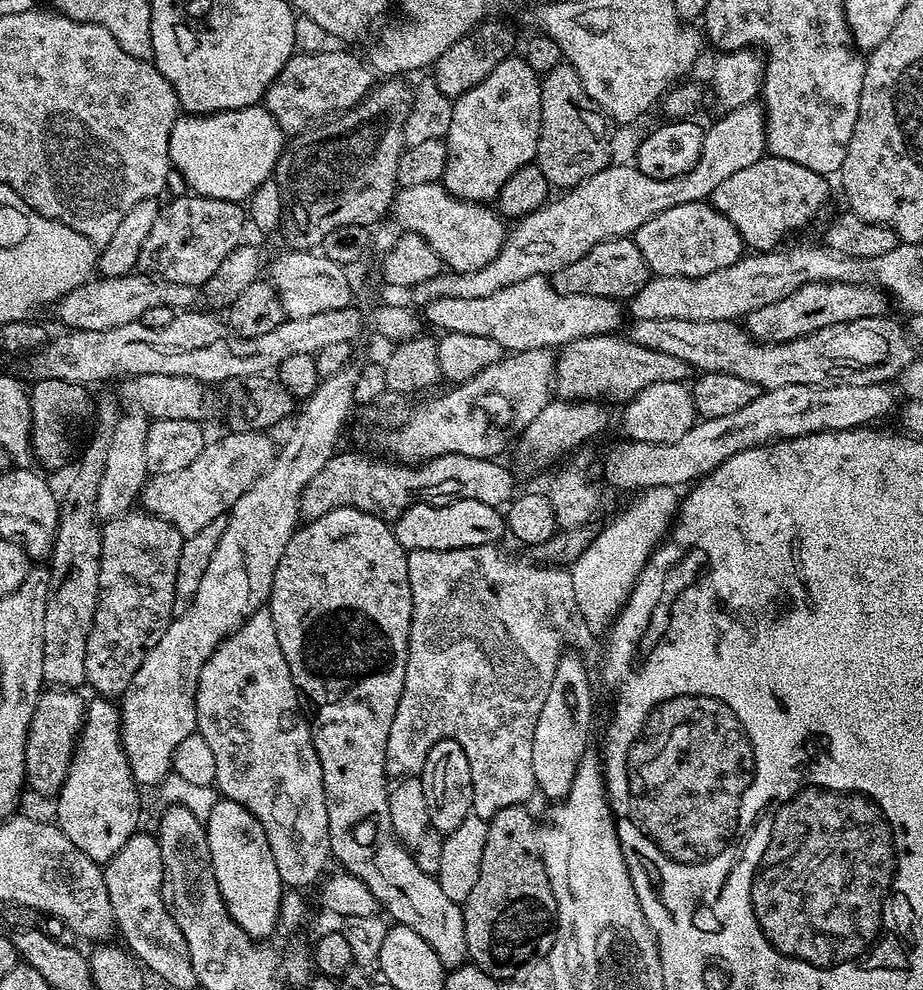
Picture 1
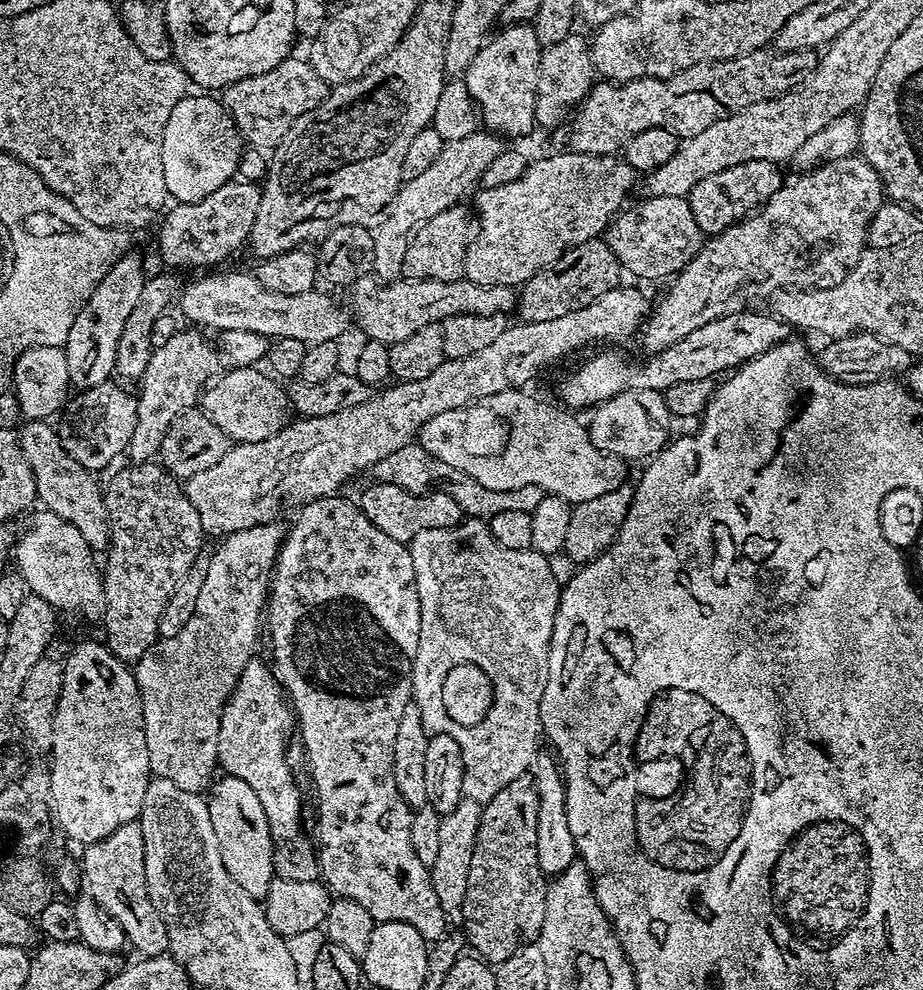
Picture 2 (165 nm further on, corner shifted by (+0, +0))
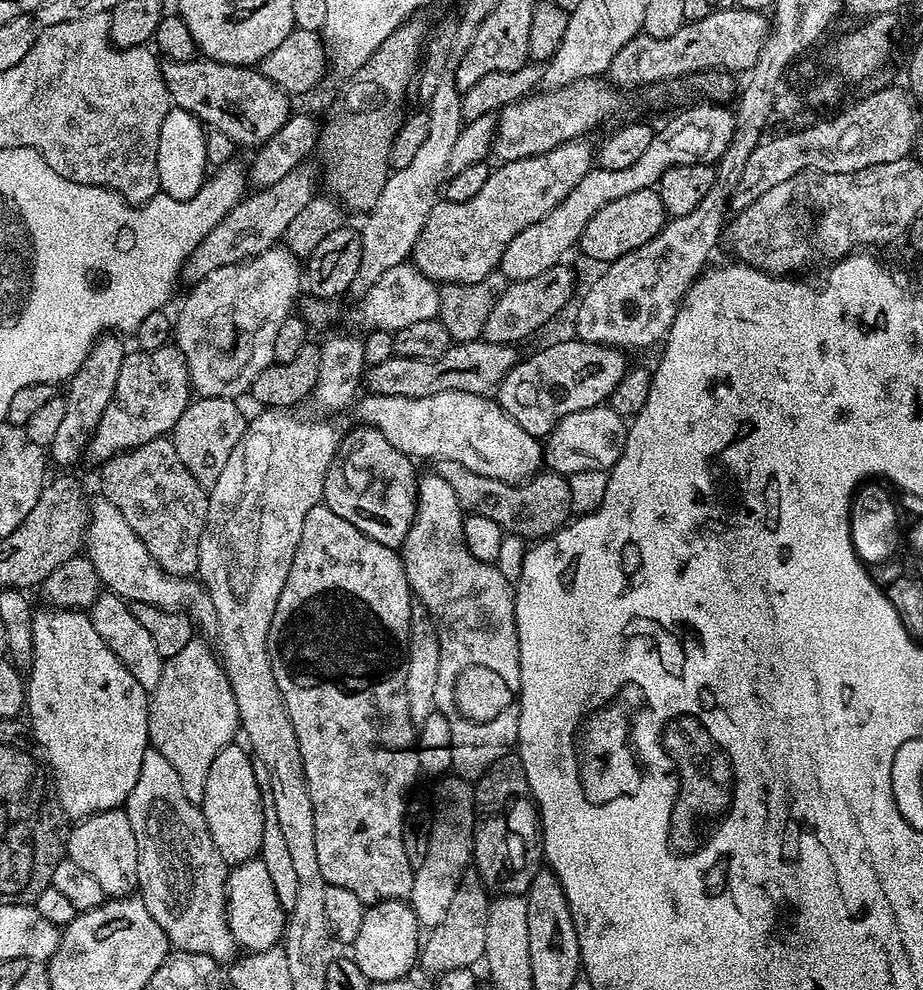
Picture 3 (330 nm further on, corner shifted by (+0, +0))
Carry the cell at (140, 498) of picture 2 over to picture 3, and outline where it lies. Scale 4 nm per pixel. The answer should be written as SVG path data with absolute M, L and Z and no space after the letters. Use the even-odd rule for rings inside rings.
M171 439L151 440L137 448L119 452L105 462L99 472L104 483L103 495L114 502L118 510L122 510L122 518L126 518L126 522L130 522L130 530L142 538L146 550L150 550L158 566L162 566L162 570L171 576L191 577L198 569L200 539L208 520L208 492L196 481L194 474L182 466L182 458L178 458Z

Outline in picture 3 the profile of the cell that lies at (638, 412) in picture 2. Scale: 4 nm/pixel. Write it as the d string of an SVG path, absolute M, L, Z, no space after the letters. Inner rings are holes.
M610 406L587 408L574 414L566 414L566 418L559 420L543 441L544 464L551 471L566 477L582 470L611 470L622 454L625 435L625 417L619 416Z

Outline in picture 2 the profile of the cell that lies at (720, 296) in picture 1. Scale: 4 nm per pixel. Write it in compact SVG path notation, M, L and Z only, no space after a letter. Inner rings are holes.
M621 286L619 288L611 288L606 294L602 294L598 298L594 298L594 302L590 302L590 306L582 306L582 310L570 310L570 314L562 314L558 318L550 318L550 322L512 322L506 330L502 330L501 336L483 350L478 350L475 354L470 354L466 358L454 358L449 360L445 358L442 366L438 366L438 370L433 370L427 378L422 378L418 382L406 382L405 380L393 383L391 386L385 387L383 390L377 391L366 402L362 402L362 406L354 406L350 410L342 410L338 414L330 414L329 416L310 416L307 418L296 418L291 421L282 431L274 434L270 438L266 438L262 442L246 442L245 444L233 443L226 454L222 454L222 458L214 466L208 467L206 470L198 470L198 474L187 477L186 483L183 485L185 494L190 498L190 502L194 502L194 510L198 510L198 518L202 518L202 530L209 536L215 538L223 538L232 532L238 530L246 530L252 528L255 524L266 524L277 519L276 515L280 512L280 507L285 504L286 507L295 509L297 506L309 504L311 500L317 500L323 496L334 496L341 491L340 488L347 482L351 476L362 471L363 468L368 470L375 469L378 462L382 462L382 458L386 458L390 454L394 454L394 450L398 450L402 446L413 443L414 437L419 433L420 427L426 422L430 422L430 418L434 418L438 414L446 414L446 410L454 410L461 408L467 404L474 404L476 401L486 398L490 394L502 394L511 388L523 389L528 383L535 378L536 372L540 371L546 364L552 363L554 360L560 360L563 356L568 356L571 352L576 352L579 348L584 348L587 344L592 344L595 340L608 340L604 342L620 342L616 340L624 340L627 336L635 337L641 331L642 325L647 321L650 315L650 300L643 296L636 288L627 288Z

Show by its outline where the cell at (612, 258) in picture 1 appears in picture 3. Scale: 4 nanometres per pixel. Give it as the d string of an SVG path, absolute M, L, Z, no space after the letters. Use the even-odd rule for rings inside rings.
M558 263L534 278L511 281L501 291L498 302L494 302L494 310L490 310L490 318L486 318L483 343L516 346L519 345L519 340L534 335L543 324L550 323L567 306L568 299L576 288L576 276L566 264Z

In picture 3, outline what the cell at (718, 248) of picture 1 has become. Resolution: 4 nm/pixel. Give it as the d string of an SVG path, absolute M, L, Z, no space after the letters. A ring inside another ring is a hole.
M656 188L634 190L634 194L626 194L626 198L606 202L606 206L602 206L602 210L598 210L598 214L586 222L586 230L582 230L578 248L592 260L611 262L622 258L630 250L638 250L638 246L646 246L650 238L663 230L665 223L666 213L659 191Z

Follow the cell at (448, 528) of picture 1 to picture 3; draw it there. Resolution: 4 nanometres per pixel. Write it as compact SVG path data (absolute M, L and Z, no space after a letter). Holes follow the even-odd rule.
M356 426L353 432L348 432L345 436L343 433L336 456L326 470L322 503L330 510L334 510L334 514L338 514L338 518L346 518L346 522L350 522L350 526L358 526L358 530L362 530L362 534L374 538L374 542L382 542L382 546L399 549L416 517L418 472L412 469L412 464L414 464L413 457L390 446L390 442L386 442L386 438L378 429Z

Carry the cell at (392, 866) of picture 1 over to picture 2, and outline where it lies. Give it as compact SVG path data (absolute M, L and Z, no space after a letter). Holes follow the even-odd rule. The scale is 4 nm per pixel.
M344 494L311 500L296 514L296 521L292 529L287 529L286 539L276 557L270 595L266 601L266 632L272 635L272 656L276 659L274 671L294 709L307 767L312 767L315 807L324 804L324 820L318 816L314 820L315 839L324 836L324 845L319 848L324 851L319 879L329 893L341 900L358 902L358 906L363 906L379 923L406 922L414 926L425 940L435 942L449 931L449 917L442 902L438 902L438 894L434 894L430 869L422 866L418 854L414 854L412 849L411 815L391 816L392 796L396 792L392 769L394 734L398 734L398 721L412 699L412 690L410 677L388 688L388 684L384 684L384 680L388 680L384 672L410 675L412 660L418 650L421 615L412 550L408 544L378 530L378 526L366 518L359 503L352 501L351 504ZM328 636L360 636L360 640L344 640L344 644L356 644L356 648L352 648L352 652L348 652L348 648L340 652L340 640L328 640ZM308 668L316 668L316 672L340 672L340 668L380 672L380 688L376 688L376 692L360 688L356 696L332 696L328 688L320 688L320 684L312 688L308 676L300 676L300 672L308 672ZM352 736L380 736L380 740L352 740Z

